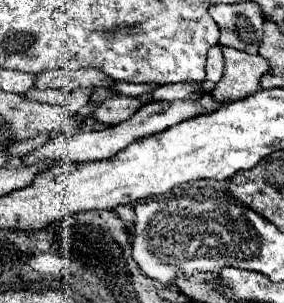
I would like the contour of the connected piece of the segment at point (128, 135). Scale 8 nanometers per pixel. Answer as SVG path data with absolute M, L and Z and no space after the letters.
M204 92L200 94L196 100L174 100L174 102L146 102L140 110L136 110L136 114L122 122L122 124L116 124L116 126L110 126L110 128L104 128L100 132L96 130L88 130L88 132L82 132L82 134L74 134L74 136L56 136L52 140L48 140L44 146L36 148L34 152L30 152L26 158L24 158L24 164L38 164L38 162L48 162L48 160L56 160L56 162L62 162L62 164L72 164L72 162L84 162L84 160L106 160L110 156L114 156L114 152L120 152L124 150L128 144L132 144L134 140L140 140L140 138L146 138L150 134L158 134L174 124L180 124L182 120L188 120L188 118L194 118L194 116L200 116L200 114L206 114L206 112L214 112L218 110L220 106L224 106L224 102L218 102L214 100L214 96L210 92Z

